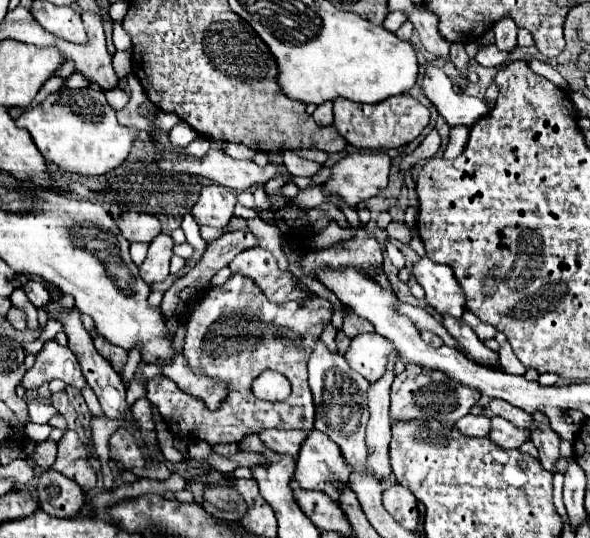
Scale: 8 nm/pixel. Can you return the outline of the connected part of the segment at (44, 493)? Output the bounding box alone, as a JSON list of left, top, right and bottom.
[35,469,85,517]

